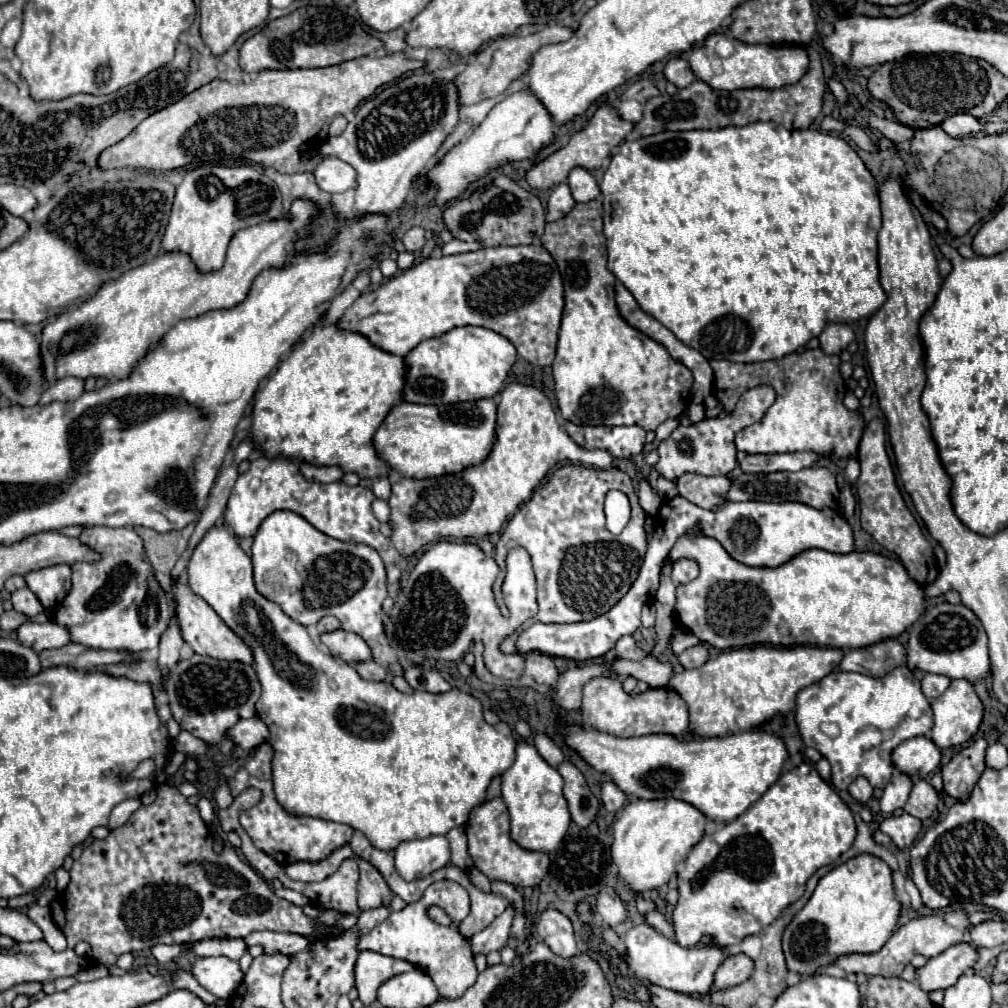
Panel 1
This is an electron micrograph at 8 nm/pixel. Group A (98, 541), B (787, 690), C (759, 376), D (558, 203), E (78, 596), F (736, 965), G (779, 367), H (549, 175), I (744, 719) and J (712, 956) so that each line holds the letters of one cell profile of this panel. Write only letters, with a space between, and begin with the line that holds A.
A E
B I
C G
D
F
H
J

